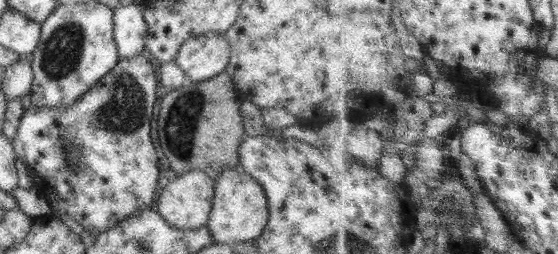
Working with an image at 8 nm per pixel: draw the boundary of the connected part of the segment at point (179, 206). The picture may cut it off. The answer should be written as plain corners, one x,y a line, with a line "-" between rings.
189,170
177,174
175,180
171,180
159,196
157,212
175,229
197,229
209,222
211,210
213,210
215,178
205,171

